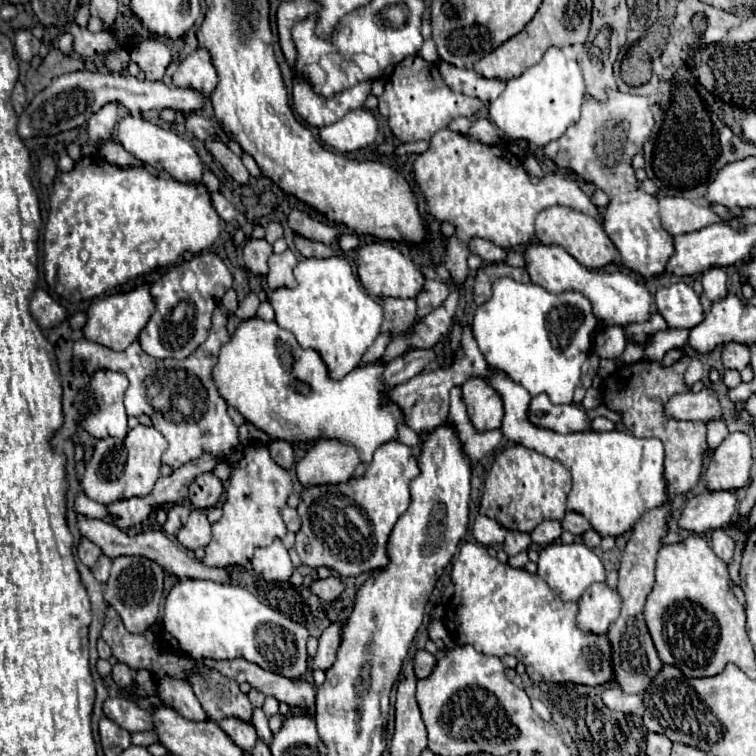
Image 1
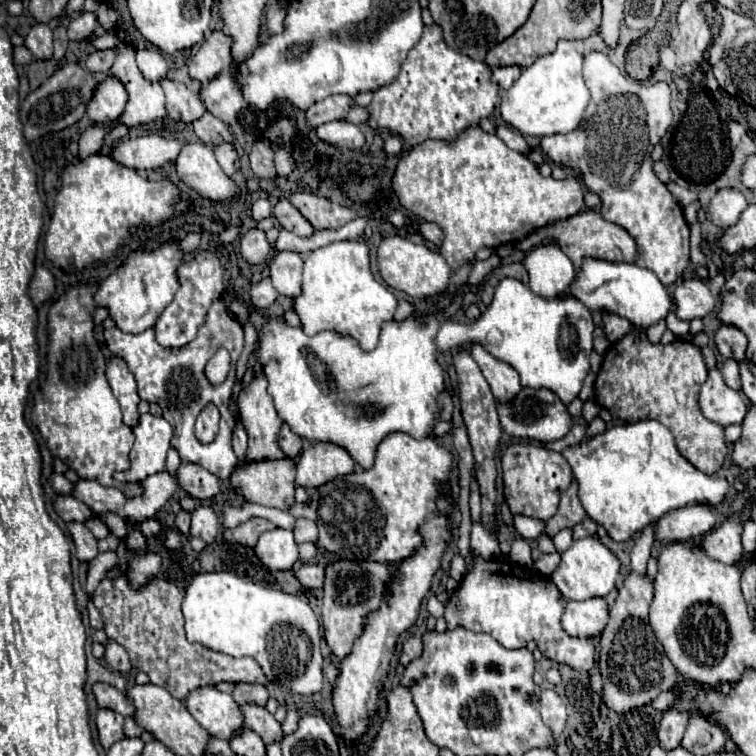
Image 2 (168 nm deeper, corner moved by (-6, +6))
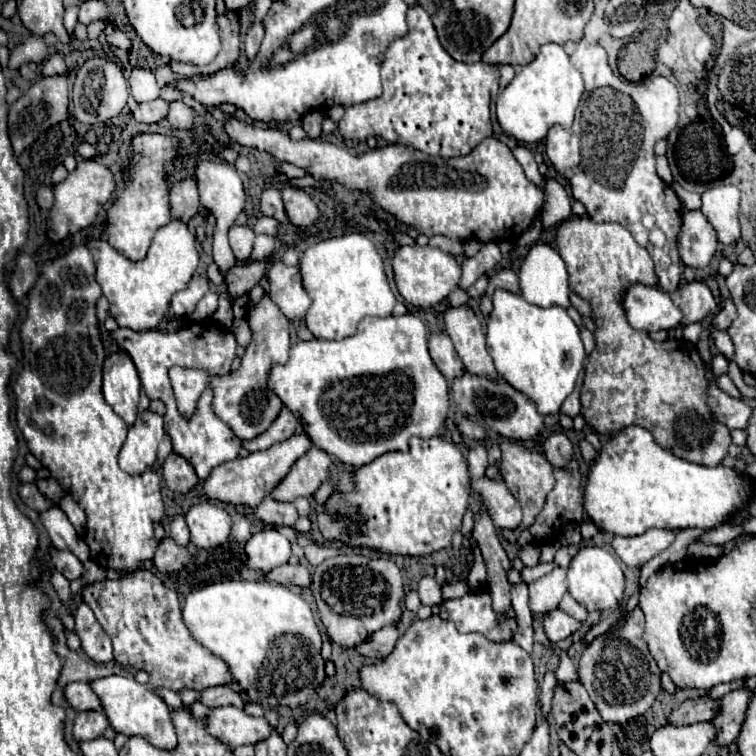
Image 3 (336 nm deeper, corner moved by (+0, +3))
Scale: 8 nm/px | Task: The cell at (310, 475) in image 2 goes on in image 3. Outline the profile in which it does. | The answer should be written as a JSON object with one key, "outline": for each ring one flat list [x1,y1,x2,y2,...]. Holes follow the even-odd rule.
{"outline":[[308,449,284,477,284,481,272,491,272,499,292,503,296,497,310,497,330,475,332,457,322,449]]}

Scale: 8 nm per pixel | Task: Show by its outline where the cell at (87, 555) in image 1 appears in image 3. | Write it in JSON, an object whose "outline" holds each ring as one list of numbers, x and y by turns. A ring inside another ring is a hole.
{"outline":[[52,507,48,511,44,511,40,515,44,527,50,533,50,539,54,543,56,549,60,551,70,551,74,553,80,561,88,561,90,559,90,549,86,545,84,539,80,539,80,535,76,533,76,529,72,527,72,523,68,521,66,513,58,507]]}

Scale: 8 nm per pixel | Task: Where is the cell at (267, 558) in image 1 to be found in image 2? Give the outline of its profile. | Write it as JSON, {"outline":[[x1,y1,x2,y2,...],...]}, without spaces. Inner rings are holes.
{"outline":[[282,528,264,532,254,546,254,552,260,562,270,570,290,570,292,564,298,560,298,546,294,542,294,534,292,530]]}

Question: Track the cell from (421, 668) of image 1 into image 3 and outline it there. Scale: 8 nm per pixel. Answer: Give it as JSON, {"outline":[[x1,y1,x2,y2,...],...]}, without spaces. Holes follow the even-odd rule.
{"outline":[[386,625,380,631,372,633,366,643,358,645,356,651,362,653,364,657,376,657,376,659,382,659,384,661,394,651,398,639,400,639,398,629,394,625]]}

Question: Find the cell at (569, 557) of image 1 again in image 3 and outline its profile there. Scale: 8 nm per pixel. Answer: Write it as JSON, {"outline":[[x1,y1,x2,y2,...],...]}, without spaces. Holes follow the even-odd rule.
{"outline":[[596,545,580,547,572,557,572,563,566,571,566,579,568,579,568,593,588,611,606,611,618,607,624,597,624,573,620,569,616,555,612,555,604,547]]}

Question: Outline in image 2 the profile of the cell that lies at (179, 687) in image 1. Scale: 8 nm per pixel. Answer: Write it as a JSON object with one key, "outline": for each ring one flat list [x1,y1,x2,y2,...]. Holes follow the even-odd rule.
{"outline":[[212,686,198,688,184,700,188,712,206,728,212,736,232,740,244,728,242,710,230,694,218,692]]}

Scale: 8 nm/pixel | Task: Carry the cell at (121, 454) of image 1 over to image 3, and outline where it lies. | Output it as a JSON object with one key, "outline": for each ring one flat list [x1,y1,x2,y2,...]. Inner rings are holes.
{"outline":[[144,411,138,413,136,423,128,429,128,439,120,451,120,467,130,475,142,475,156,463,158,443,164,437,162,417]]}

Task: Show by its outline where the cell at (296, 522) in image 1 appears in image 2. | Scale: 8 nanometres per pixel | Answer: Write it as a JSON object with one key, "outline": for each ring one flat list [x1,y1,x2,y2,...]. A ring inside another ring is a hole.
{"outline":[[288,456,278,460,260,460,260,462,238,462,234,472,230,474,230,484,238,496,246,502,288,510,294,504,294,474,296,474,296,460]]}

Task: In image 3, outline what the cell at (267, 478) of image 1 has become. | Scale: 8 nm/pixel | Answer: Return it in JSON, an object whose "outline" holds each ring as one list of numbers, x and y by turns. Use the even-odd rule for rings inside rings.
{"outline":[[264,293,258,307,252,311,248,325,252,329,252,343,246,347,240,369,230,375,216,377,216,381,212,383,212,387,214,387,214,401,212,401,214,413,240,439,258,437,260,433,264,433,270,427,270,423,280,413,280,409,282,409,280,399,276,395,272,395,272,391,268,391,264,385,266,385,270,365,272,363,286,363,288,349,290,349,290,333,288,333,290,321,282,315,282,311,276,307,276,303,270,299,268,293]]}

